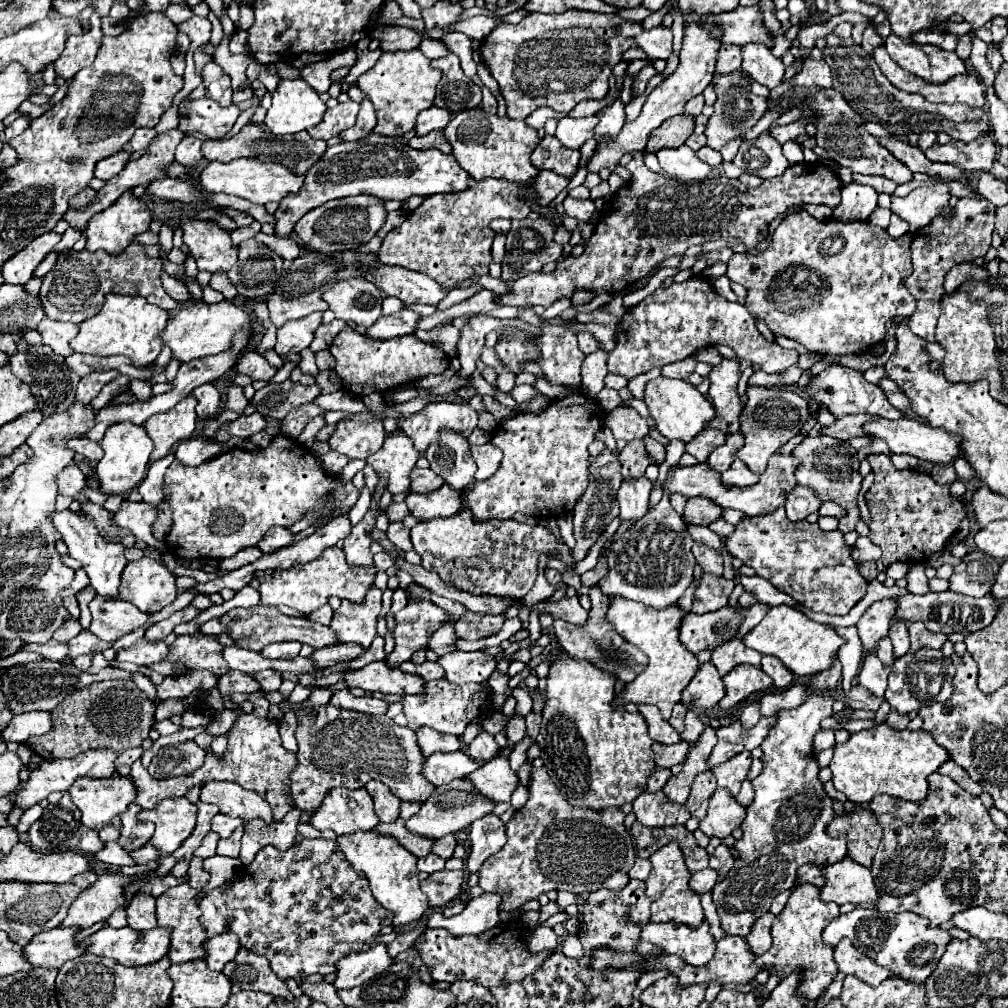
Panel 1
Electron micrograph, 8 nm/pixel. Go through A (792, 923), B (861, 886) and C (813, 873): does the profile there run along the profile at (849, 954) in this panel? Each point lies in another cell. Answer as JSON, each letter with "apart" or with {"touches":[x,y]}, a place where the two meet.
{"A":{"touches":[835,960]},"B":"apart","C":"apart"}

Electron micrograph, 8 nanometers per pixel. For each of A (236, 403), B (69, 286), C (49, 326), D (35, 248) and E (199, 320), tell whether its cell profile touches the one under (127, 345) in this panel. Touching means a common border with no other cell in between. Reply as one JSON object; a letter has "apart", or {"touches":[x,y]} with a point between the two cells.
{"A":"apart","B":{"touches":[124,294]},"C":{"touches":[73,338]},"D":"apart","E":{"touches":[161,332]}}

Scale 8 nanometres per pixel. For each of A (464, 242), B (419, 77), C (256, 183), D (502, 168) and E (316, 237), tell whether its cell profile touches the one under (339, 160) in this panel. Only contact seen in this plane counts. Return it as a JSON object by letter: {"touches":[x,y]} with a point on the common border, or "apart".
{"A":{"touches":[449,192]},"B":{"touches":[386,136]},"C":{"touches":[294,193]},"D":{"touches":[462,167]},"E":{"touches":[337,198]}}

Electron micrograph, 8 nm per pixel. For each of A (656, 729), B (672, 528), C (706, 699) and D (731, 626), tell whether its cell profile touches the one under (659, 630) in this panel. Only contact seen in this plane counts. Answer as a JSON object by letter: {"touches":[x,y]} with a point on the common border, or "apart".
{"A":{"touches":[658,710]},"B":{"touches":[644,603]},"C":{"touches":[689,683]},"D":{"touches":[681,642]}}

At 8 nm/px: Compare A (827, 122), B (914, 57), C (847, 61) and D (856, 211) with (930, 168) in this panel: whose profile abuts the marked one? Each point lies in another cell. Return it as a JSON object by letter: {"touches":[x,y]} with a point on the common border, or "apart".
{"A":{"touches":[894,156]},"B":"apart","C":{"touches":[899,138]},"D":"apart"}

